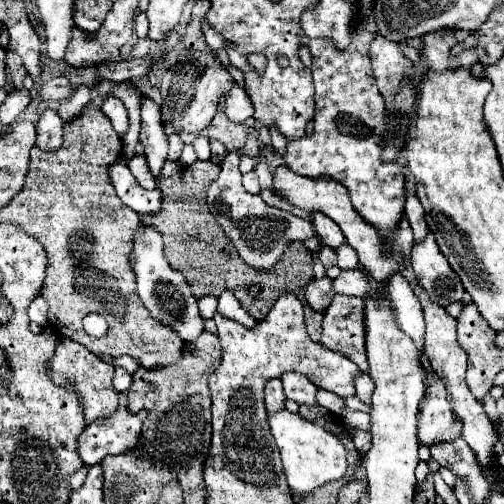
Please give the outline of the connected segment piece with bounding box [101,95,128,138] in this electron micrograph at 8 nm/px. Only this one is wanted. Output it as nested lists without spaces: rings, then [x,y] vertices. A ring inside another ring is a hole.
[[[109,95],[105,98],[101,110],[112,120],[112,126],[116,130],[116,134],[122,138],[128,130],[128,111],[126,107],[118,98]]]

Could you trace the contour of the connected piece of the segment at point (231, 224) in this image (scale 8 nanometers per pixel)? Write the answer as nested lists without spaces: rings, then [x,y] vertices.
[[[236,154],[226,156],[226,168],[222,166],[222,174],[210,186],[208,206],[210,206],[210,212],[218,218],[218,224],[222,226],[226,236],[236,244],[240,258],[248,266],[268,270],[278,262],[278,258],[284,254],[286,246],[290,242],[294,242],[294,238],[306,240],[306,238],[314,236],[312,224],[302,218],[296,218],[292,212],[286,212],[280,208],[270,208],[262,202],[260,196],[248,194],[240,182],[238,162],[240,162],[240,158]]]

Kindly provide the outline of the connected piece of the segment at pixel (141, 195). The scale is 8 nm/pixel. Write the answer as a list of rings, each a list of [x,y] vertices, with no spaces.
[[[122,158],[110,166],[108,174],[110,174],[112,186],[116,188],[118,198],[126,206],[130,206],[134,212],[138,212],[138,214],[160,212],[160,208],[162,208],[160,190],[144,190],[142,186],[138,186],[136,178],[130,174],[130,168],[126,166],[126,162]]]

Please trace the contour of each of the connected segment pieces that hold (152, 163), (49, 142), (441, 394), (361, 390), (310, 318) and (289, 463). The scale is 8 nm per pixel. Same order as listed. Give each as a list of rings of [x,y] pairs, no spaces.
[[[142,96],[142,128],[140,128],[140,144],[144,146],[144,158],[148,162],[150,174],[154,178],[160,176],[162,166],[168,156],[168,138],[162,130],[160,120],[160,106],[150,100],[148,96]]]
[[[46,110],[36,122],[36,146],[40,150],[58,150],[62,146],[62,124],[56,110]]]
[[[426,370],[424,376],[426,392],[424,404],[420,406],[418,418],[418,442],[422,446],[432,446],[434,442],[450,442],[460,438],[462,422],[450,410],[450,402],[446,398],[442,380],[432,370]]]
[[[358,374],[354,378],[354,386],[356,386],[356,396],[364,402],[364,404],[370,404],[370,396],[374,392],[374,382],[368,374]]]
[[[304,306],[306,312],[306,326],[308,326],[308,334],[314,342],[320,342],[320,332],[322,332],[322,314],[314,312],[310,306]]]
[[[286,408],[274,414],[268,414],[268,424],[276,440],[276,446],[280,450],[286,480],[294,492],[308,494],[314,488],[322,486],[324,482],[330,482],[346,474],[348,462],[346,462],[344,446],[336,436],[326,432],[322,426],[308,422],[300,414],[292,414]]]

